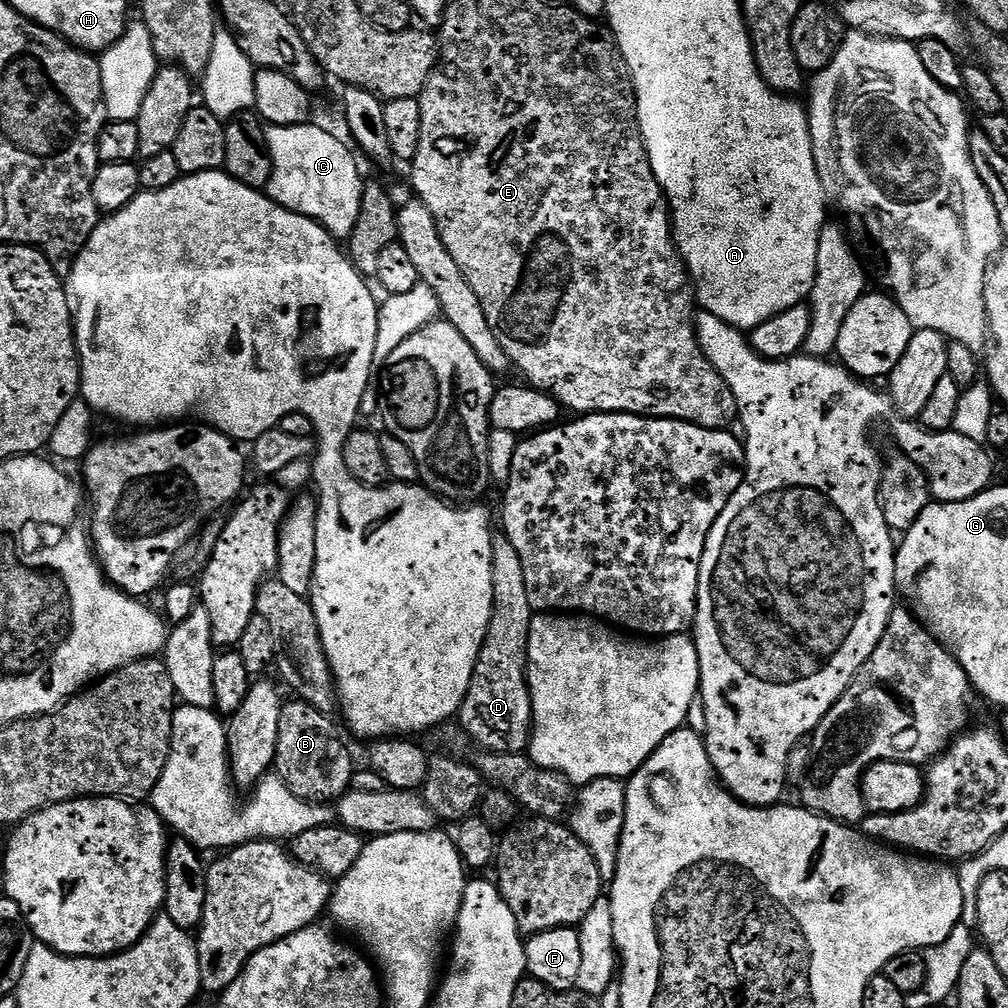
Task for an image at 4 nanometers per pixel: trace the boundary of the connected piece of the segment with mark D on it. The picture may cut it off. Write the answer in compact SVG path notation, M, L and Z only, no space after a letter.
M503 534L492 538L492 617L484 634L484 645L472 675L466 698L458 713L459 727L481 749L491 753L520 754L532 735L532 703L528 693L528 627L534 609L526 594L526 578L518 550Z

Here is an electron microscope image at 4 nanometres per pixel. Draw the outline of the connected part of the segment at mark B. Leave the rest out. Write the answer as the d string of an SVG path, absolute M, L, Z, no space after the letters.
M301 698L289 699L282 710L282 718L278 718L274 768L299 800L331 805L352 788L352 756L347 746L336 737L332 719L331 715L320 712Z

